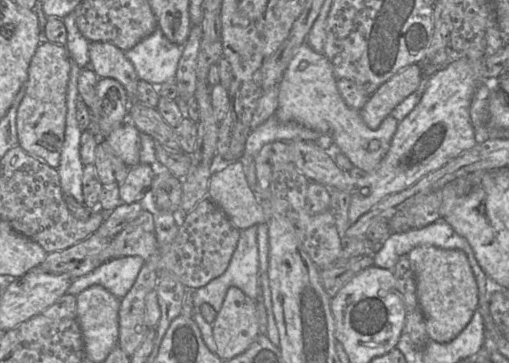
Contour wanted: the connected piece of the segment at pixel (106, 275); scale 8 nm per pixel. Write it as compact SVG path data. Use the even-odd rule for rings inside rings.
M140 256L108 260L89 274L73 279L66 294L77 296L94 285L100 285L122 300L135 283L144 263Z

